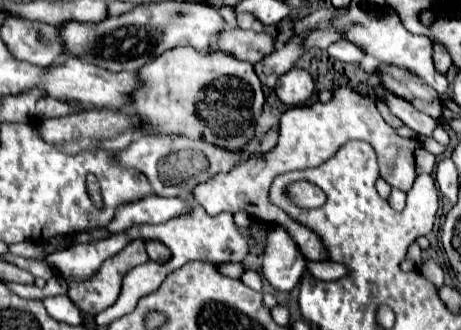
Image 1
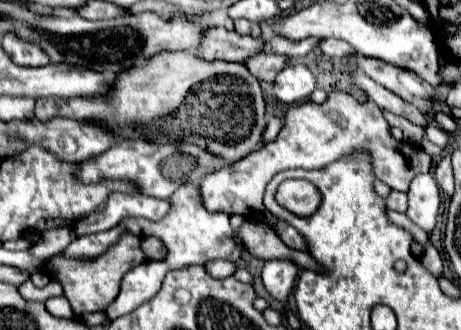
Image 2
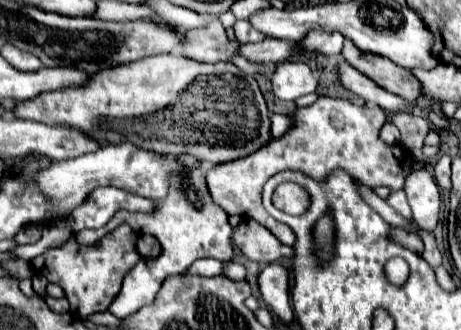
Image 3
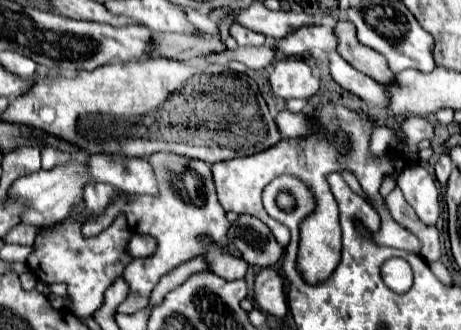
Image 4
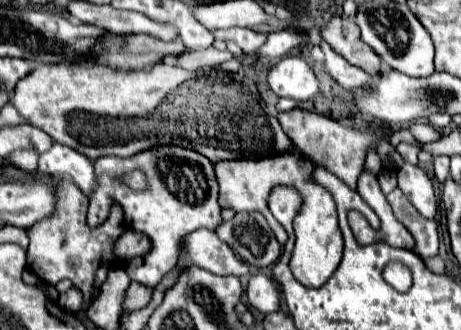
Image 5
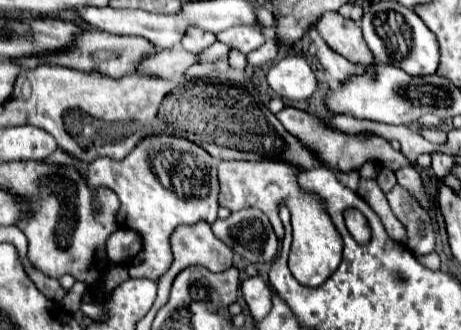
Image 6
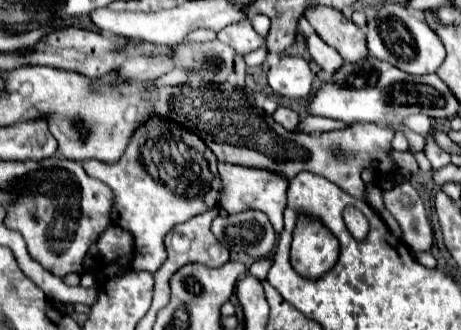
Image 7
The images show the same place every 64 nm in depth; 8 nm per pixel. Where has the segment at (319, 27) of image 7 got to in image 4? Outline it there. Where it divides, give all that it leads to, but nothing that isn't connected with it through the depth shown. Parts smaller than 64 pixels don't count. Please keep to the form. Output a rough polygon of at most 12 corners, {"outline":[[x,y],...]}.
{"outline":[[352,24],[334,26],[338,54],[382,86],[396,84],[384,56],[360,46]]}

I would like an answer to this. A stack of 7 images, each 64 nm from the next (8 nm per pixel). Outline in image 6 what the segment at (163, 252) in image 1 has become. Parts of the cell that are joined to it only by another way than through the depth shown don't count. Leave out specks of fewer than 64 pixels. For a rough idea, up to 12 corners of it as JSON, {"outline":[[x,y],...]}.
{"outline":[[119,228],[106,241],[107,258],[126,264],[142,248],[140,234]]}

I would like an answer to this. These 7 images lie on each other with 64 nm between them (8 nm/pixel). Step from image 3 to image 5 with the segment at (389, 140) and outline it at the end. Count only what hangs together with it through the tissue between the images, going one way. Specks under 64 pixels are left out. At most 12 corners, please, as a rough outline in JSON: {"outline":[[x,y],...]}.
{"outline":[[371,146],[364,169],[378,175],[382,162]]}

